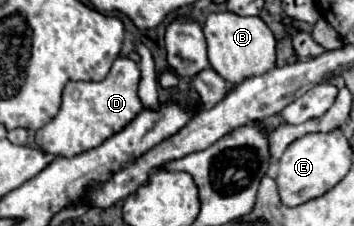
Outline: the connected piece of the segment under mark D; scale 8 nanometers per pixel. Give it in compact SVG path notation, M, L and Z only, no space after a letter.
M116 58L110 74L102 82L68 82L56 118L36 132L36 144L44 152L66 158L100 146L106 138L120 132L144 108L138 98L138 82L140 70L130 58Z

